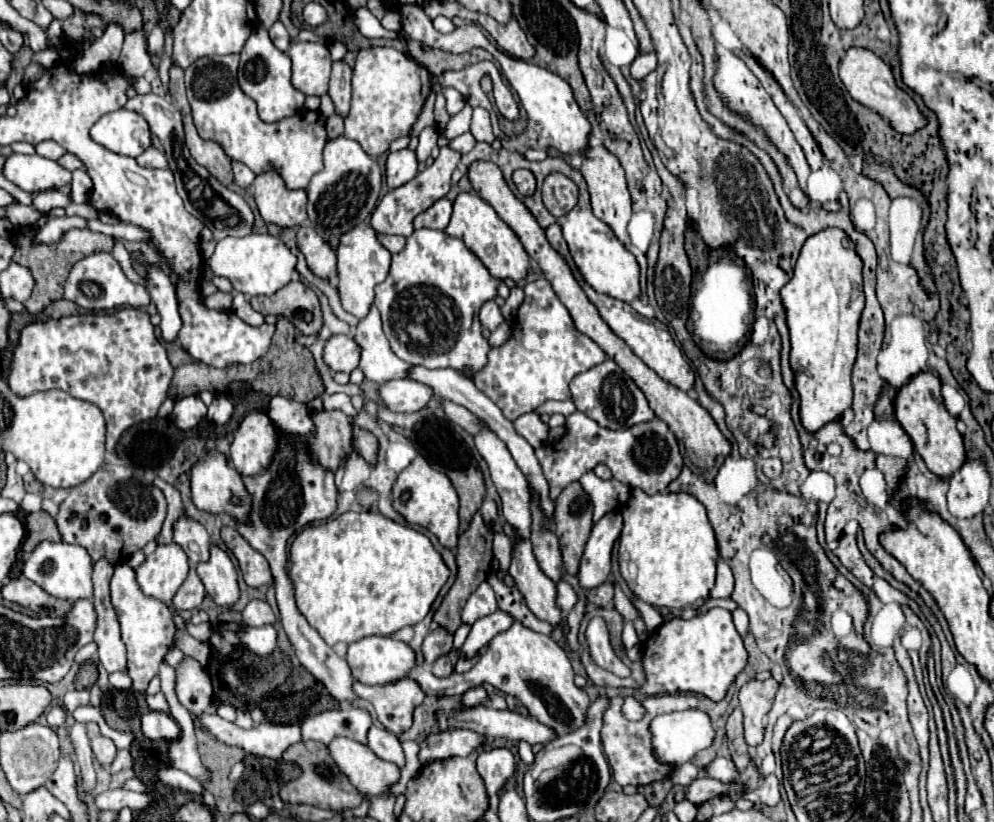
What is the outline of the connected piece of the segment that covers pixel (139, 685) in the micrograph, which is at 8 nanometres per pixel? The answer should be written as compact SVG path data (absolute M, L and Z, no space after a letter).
M128 564L116 566L114 576L110 580L110 596L112 596L114 612L118 614L120 636L122 636L122 642L126 646L128 674L134 682L132 688L138 692L144 692L148 688L148 682L158 674L158 666L160 666L164 654L174 644L172 642L172 638L174 638L172 612L168 610L168 606L164 602L142 594L142 590L136 582L136 574Z

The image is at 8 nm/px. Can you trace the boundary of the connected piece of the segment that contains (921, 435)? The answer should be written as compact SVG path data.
M922 372L922 374L914 376L896 396L894 414L896 414L896 420L900 422L900 426L910 436L910 440L914 442L914 448L920 454L920 458L924 460L926 468L934 476L948 478L958 468L962 468L962 464L966 462L964 442L956 428L956 418L952 414L948 414L948 410L944 408L938 376L934 376L930 372Z

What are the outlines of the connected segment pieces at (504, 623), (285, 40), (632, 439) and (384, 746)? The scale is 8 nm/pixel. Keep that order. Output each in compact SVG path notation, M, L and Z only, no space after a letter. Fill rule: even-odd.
M502 610L476 620L470 628L470 634L468 634L464 646L460 648L460 656L462 658L474 658L480 648L484 648L496 634L510 628L512 622L514 622L514 618Z
M278 20L278 22L274 22L274 24L272 24L272 28L270 28L268 32L270 32L270 40L274 42L274 46L276 46L278 50L282 50L282 52L288 52L290 36L288 36L288 32L286 32L284 24Z
M548 400L542 406L536 408L538 414L564 414L566 420L566 434L558 442L548 442L542 448L536 450L538 462L542 466L542 474L548 480L550 486L550 500L556 500L558 494L572 482L580 480L580 476L588 470L592 470L596 464L604 464L610 468L614 478L630 488L640 488L646 494L664 492L672 480L678 478L682 470L682 454L676 436L666 428L666 424L658 418L636 424L626 430L608 430L600 428L594 420L590 420L582 412L574 412L574 402L564 400ZM574 412L574 414L572 414ZM588 460L588 464L586 464Z
M370 726L370 732L368 732L368 746L386 762L394 762L398 764L400 768L404 766L404 752L402 752L402 746L400 746L400 740L384 730L384 728L378 728L378 726Z

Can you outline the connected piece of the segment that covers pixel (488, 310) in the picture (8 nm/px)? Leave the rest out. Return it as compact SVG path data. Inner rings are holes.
M488 300L488 302L480 308L480 324L482 324L482 328L486 328L488 332L494 332L494 330L500 326L502 320L504 320L504 318L502 318L500 308L498 308L498 304L496 304L494 300Z

